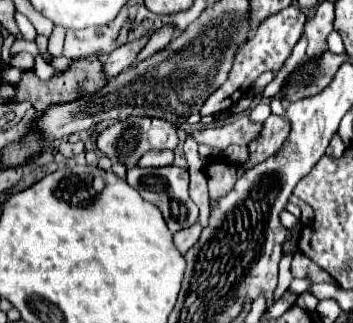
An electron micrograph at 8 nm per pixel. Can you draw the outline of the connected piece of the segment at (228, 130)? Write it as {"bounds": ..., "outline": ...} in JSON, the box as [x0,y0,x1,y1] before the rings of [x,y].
{"bounds":[191,115,263,149],"outline":[[[241,115],[235,123],[215,127],[215,129],[207,127],[199,131],[191,131],[191,135],[197,143],[207,143],[211,147],[227,149],[229,145],[249,145],[253,139],[259,137],[261,129],[263,129],[263,123],[251,121],[249,115]]]}

